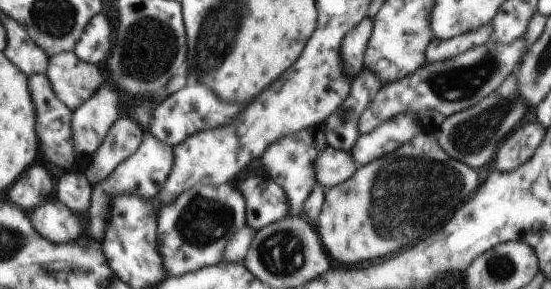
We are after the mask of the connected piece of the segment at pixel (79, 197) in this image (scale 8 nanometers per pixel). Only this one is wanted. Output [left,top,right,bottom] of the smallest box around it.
[54,171,92,217]

